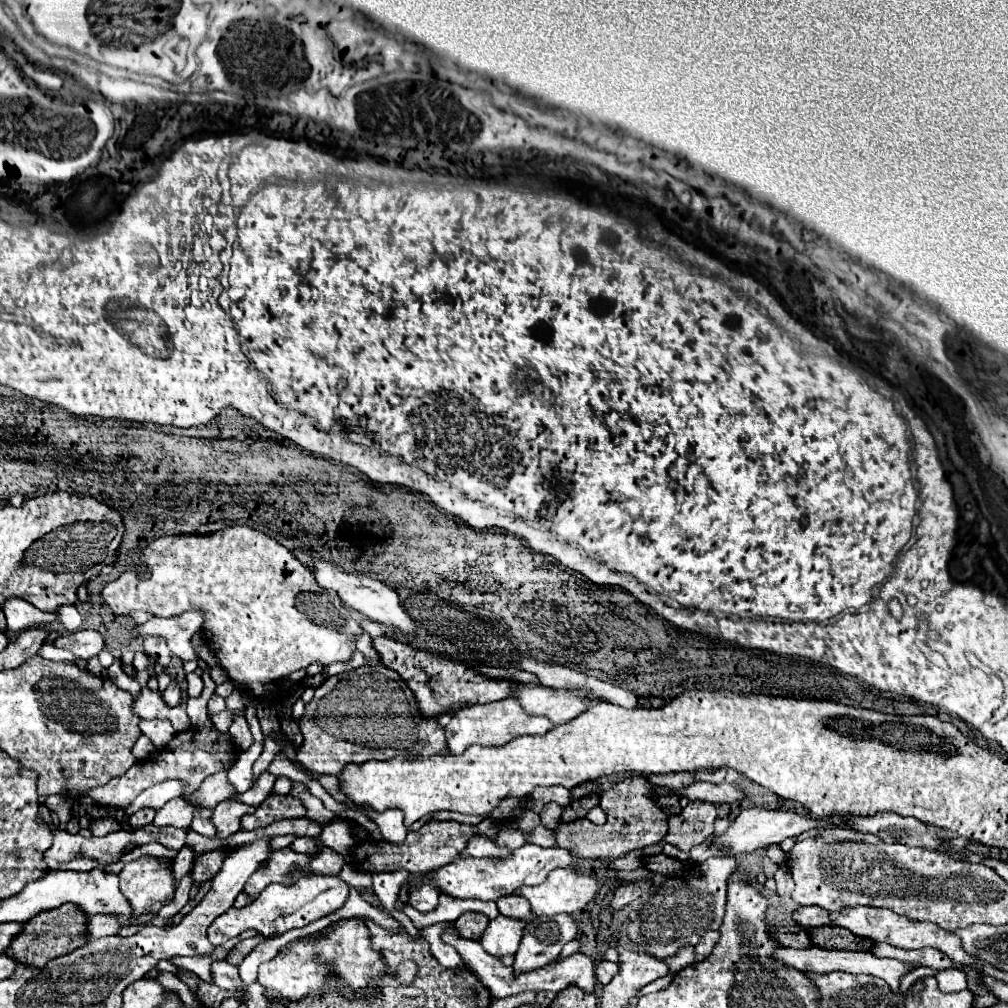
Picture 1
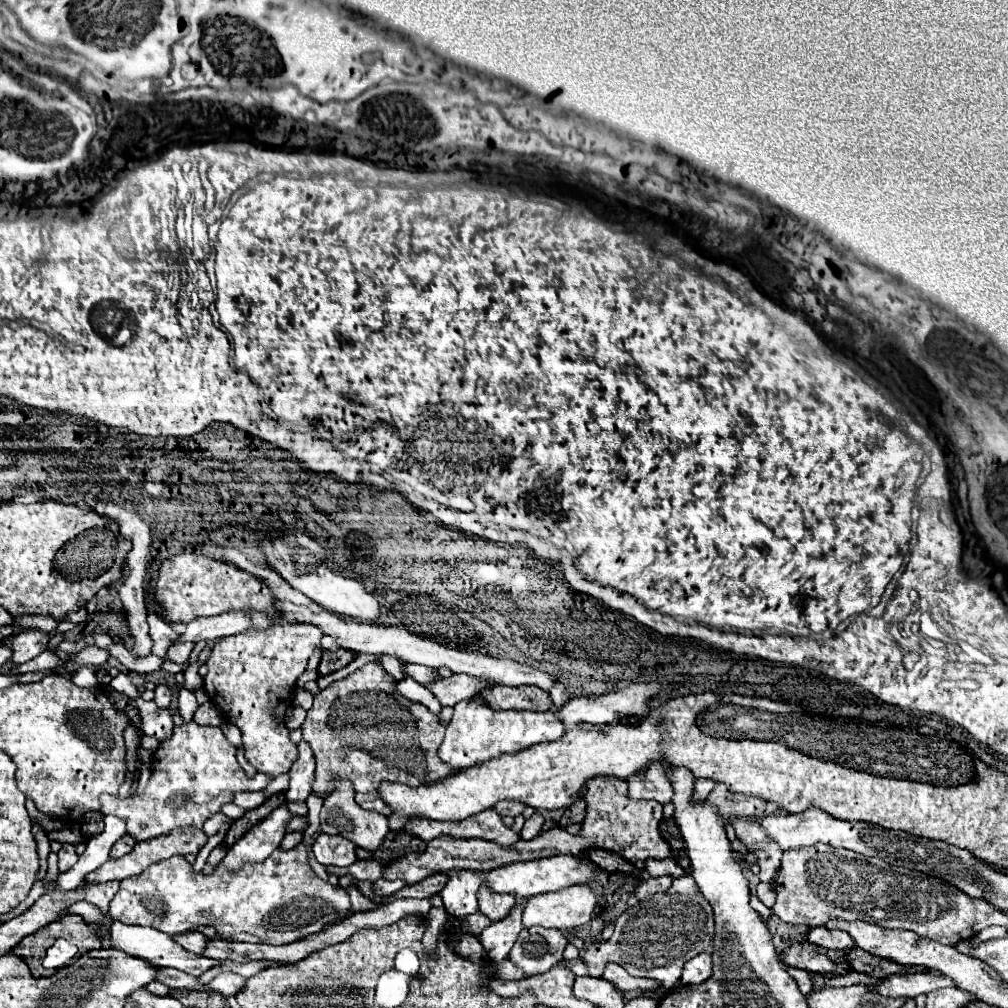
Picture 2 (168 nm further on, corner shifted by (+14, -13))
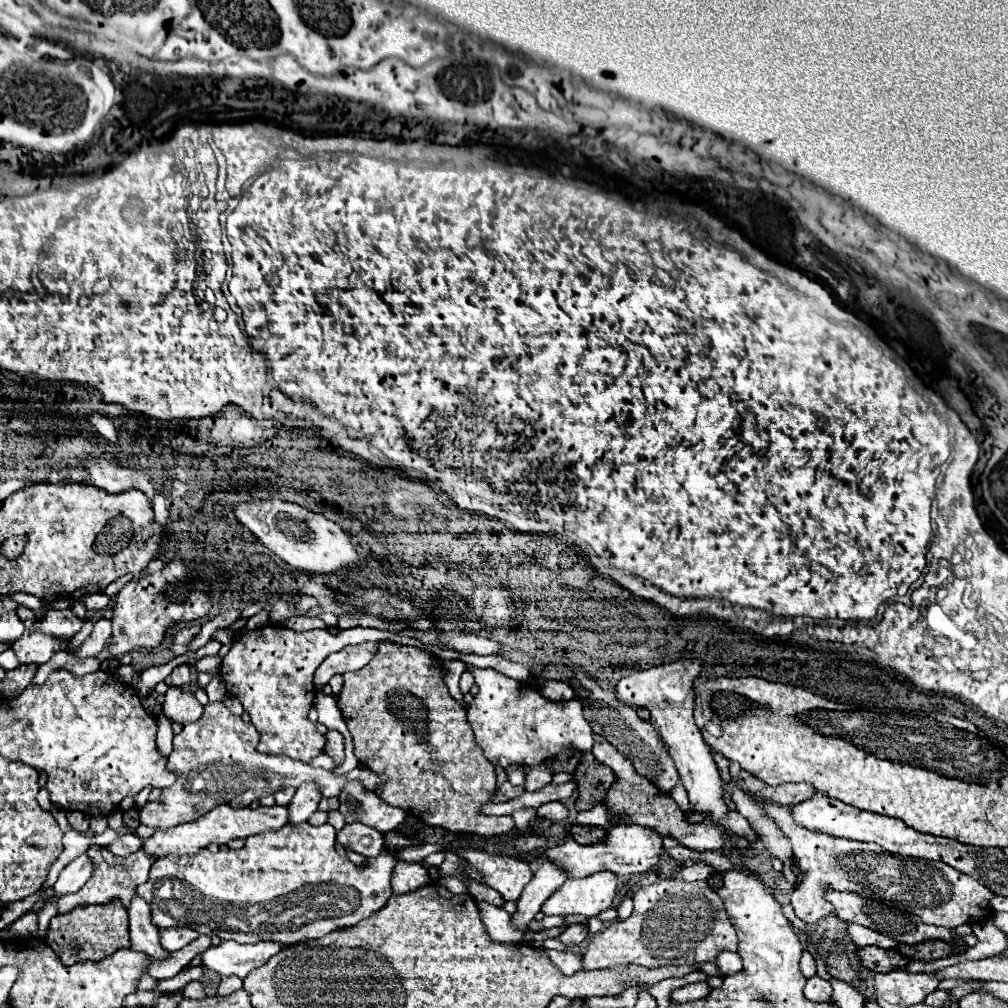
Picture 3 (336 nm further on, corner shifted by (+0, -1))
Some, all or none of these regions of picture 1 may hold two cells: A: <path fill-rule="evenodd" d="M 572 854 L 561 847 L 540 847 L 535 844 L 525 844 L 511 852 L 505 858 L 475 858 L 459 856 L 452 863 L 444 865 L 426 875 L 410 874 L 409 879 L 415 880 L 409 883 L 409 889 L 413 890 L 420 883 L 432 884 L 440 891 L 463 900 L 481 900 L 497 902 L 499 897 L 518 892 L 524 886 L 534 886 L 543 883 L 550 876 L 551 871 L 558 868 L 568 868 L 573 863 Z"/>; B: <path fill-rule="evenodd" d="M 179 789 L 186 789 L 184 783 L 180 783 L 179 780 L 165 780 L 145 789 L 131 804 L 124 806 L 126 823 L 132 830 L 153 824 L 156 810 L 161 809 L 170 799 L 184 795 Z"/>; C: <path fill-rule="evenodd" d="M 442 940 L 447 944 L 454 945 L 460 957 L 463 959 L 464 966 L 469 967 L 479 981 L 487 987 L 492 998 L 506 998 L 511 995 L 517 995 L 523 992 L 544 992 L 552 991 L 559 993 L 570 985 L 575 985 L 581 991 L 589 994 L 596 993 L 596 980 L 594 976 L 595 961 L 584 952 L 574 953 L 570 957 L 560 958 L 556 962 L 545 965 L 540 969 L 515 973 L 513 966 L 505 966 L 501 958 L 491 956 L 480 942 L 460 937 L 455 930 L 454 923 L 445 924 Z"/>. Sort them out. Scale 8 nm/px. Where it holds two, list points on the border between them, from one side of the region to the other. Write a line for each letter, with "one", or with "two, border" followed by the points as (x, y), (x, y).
A: one
B: two, border (155, 810), (147, 807), (140, 808), (126, 820)
C: one

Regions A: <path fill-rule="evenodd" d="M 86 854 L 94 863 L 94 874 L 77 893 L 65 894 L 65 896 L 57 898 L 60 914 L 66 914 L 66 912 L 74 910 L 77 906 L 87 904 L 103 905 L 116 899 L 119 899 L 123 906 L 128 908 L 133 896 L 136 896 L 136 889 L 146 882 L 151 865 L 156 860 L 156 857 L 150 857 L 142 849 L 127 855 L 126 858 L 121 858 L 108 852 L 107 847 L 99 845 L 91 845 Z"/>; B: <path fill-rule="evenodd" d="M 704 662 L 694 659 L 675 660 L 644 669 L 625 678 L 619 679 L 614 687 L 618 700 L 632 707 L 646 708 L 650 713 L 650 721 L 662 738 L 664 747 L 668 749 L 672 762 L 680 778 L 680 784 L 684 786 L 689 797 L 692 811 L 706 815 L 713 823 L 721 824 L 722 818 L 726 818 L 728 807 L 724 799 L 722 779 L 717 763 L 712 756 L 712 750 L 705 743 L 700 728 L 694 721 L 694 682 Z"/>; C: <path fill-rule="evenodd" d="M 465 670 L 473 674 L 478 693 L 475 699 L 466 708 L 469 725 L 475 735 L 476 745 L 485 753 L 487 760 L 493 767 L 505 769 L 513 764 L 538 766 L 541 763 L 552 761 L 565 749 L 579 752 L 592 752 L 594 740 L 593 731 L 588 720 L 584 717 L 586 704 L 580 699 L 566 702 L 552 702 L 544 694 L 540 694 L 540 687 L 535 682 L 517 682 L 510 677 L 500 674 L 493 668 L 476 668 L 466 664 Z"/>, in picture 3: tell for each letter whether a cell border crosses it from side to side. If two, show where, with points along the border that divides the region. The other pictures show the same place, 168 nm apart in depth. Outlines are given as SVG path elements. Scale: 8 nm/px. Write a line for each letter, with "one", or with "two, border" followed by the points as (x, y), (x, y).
A: one
B: one
C: one

